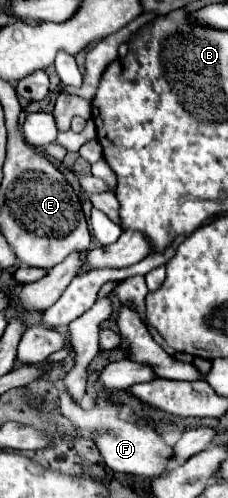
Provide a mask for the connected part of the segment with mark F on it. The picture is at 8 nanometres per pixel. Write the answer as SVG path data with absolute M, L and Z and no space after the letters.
M66 394L62 396L62 414L80 430L84 432L98 448L104 464L114 470L114 472L122 472L122 474L142 474L142 476L160 476L168 470L166 462L172 454L172 448L166 446L158 432L154 428L148 426L136 426L132 422L124 422L118 412L120 408L112 402L104 402L104 404L96 404L92 410L82 410L80 406L72 406L70 398Z

